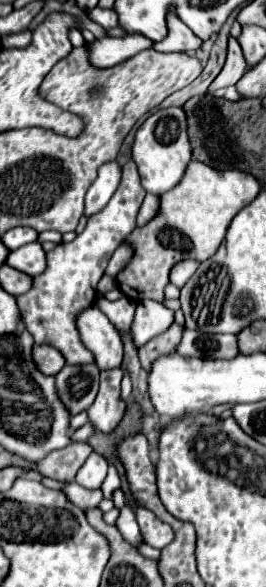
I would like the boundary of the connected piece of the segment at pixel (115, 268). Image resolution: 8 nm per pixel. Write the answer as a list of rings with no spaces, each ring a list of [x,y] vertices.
[[[121,242],[119,248],[113,252],[113,256],[111,256],[111,260],[109,260],[109,266],[107,266],[105,274],[109,274],[111,278],[115,278],[115,276],[119,274],[119,270],[123,270],[123,266],[129,264],[129,260],[131,260],[133,254],[135,254],[135,252],[133,252],[133,246],[129,246],[127,242]]]

